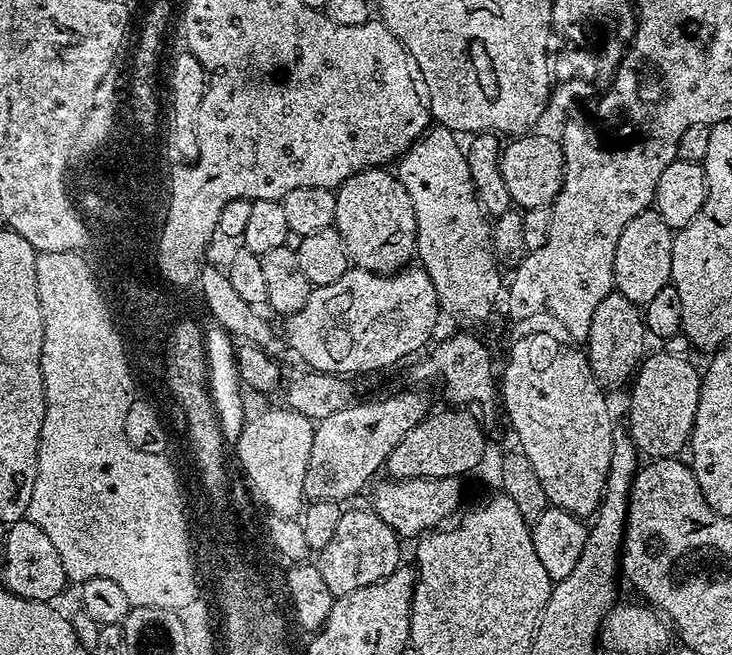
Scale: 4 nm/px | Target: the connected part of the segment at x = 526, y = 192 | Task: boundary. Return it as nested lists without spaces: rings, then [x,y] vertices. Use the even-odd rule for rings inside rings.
[[[524,134],[507,141],[500,154],[500,169],[517,209],[547,208],[564,185],[564,146],[552,136]]]

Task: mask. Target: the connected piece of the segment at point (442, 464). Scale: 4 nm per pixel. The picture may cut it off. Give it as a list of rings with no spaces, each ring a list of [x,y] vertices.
[[[456,406],[451,409],[453,412],[436,412],[425,416],[422,423],[414,426],[394,446],[390,454],[386,468],[393,477],[409,480],[425,476],[426,478],[446,478],[447,476],[466,477],[467,472],[475,473],[482,460],[482,454],[489,446],[489,437],[484,437],[484,428],[476,416],[471,416],[471,411]]]

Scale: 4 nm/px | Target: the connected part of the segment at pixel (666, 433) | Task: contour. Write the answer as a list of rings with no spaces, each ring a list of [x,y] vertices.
[[[660,350],[657,356],[649,355],[639,365],[631,381],[632,401],[630,412],[630,433],[639,451],[648,458],[676,458],[680,451],[689,447],[692,427],[698,414],[702,372],[691,364],[687,355],[675,356]]]

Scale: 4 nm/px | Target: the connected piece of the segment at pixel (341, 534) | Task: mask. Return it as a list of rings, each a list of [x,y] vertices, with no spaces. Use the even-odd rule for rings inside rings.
[[[345,511],[340,517],[335,538],[322,549],[324,561],[319,561],[318,567],[322,578],[326,578],[326,586],[330,586],[333,597],[339,598],[354,590],[362,590],[364,586],[382,582],[394,574],[402,564],[400,545],[400,536],[374,511]]]

